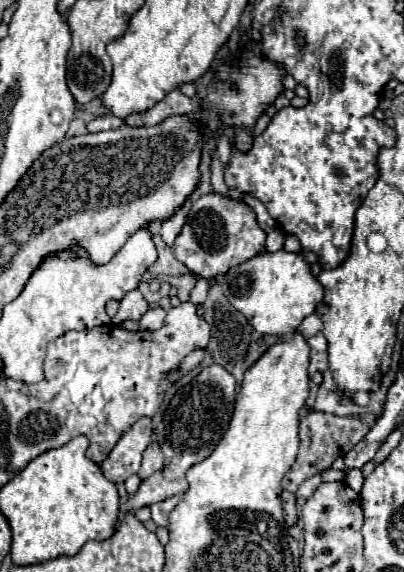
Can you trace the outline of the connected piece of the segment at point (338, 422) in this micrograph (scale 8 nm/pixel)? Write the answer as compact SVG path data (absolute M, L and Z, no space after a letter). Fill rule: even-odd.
M310 411L300 421L300 449L298 459L292 465L292 469L282 479L282 489L294 493L308 477L314 477L326 469L330 469L332 461L338 457L344 457L356 443L360 443L366 435L368 427L362 423L360 417L336 417L328 413L316 413Z

